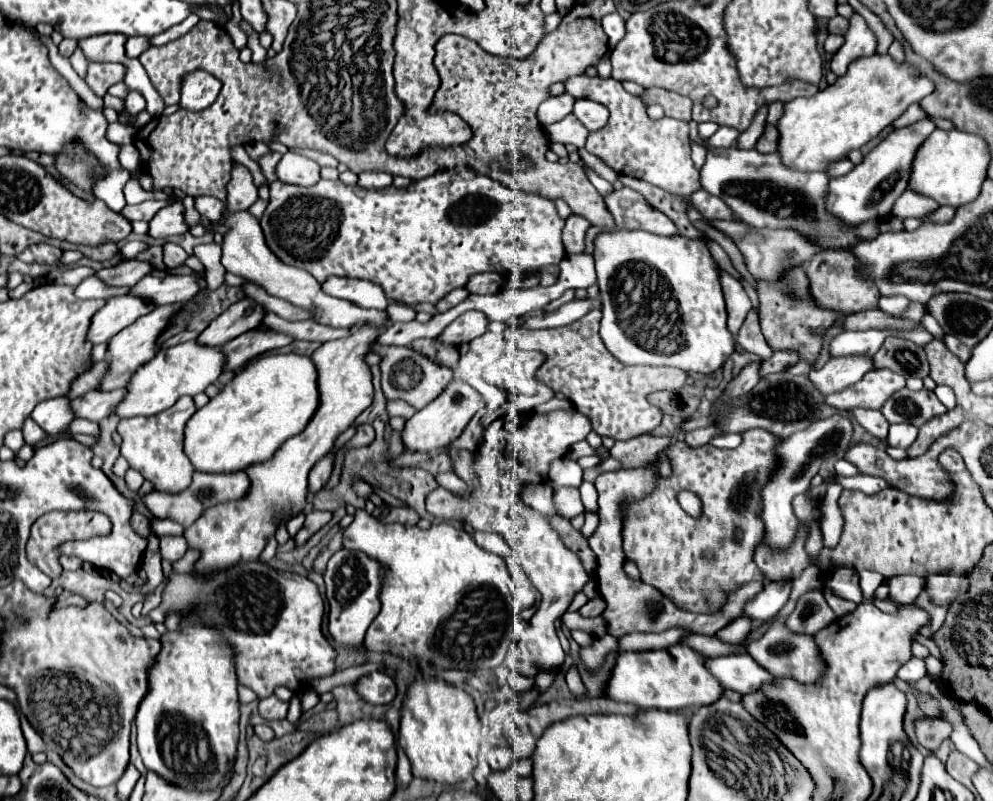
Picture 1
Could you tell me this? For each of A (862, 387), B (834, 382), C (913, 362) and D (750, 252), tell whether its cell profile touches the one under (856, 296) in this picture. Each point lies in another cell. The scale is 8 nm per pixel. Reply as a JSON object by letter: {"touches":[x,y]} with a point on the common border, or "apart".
{"A":"apart","B":"apart","C":"apart","D":{"touches":[812,257]}}

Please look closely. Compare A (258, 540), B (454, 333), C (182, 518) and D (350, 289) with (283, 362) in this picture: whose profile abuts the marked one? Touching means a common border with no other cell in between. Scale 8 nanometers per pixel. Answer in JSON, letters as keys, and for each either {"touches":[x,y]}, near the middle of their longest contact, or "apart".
{"A":{"touches":[306,425]},"B":"apart","C":{"touches":[219,473]},"D":"apart"}

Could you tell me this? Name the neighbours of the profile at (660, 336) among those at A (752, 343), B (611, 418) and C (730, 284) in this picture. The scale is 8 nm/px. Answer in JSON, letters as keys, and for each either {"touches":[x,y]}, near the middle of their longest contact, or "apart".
{"A":{"touches":[735,342]},"B":{"touches":[627,364]},"C":{"touches":[724,302]}}

